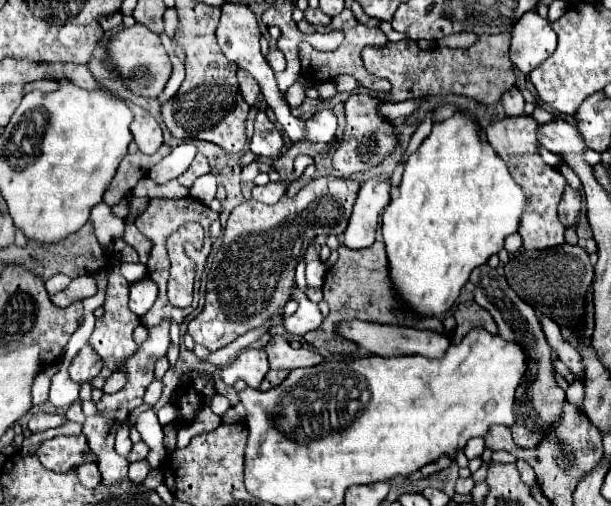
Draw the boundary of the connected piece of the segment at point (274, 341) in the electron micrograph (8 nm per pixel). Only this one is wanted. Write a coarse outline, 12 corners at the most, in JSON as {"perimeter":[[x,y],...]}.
{"perimeter":[[283,335],[261,347],[271,369],[311,367],[323,361],[309,349],[293,349]]}

